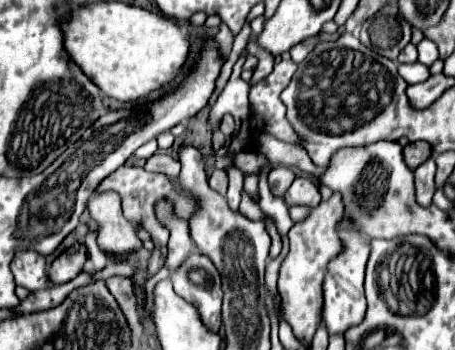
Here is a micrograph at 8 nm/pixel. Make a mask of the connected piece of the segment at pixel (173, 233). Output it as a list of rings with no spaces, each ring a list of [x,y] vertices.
[[[160,201],[156,207],[158,219],[170,229],[170,241],[168,241],[168,257],[166,257],[166,267],[170,271],[176,271],[182,261],[186,261],[194,249],[190,229],[186,221],[178,221],[170,209],[168,201]]]

